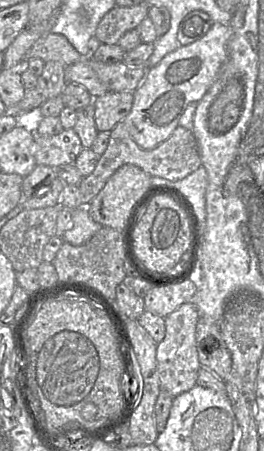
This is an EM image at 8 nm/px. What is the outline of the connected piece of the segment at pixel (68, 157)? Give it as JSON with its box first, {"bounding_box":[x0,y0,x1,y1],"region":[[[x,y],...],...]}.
{"bounding_box":[34,129,83,167],"region":[[[73,129],[63,130],[54,136],[36,136],[34,158],[37,165],[58,167],[75,165],[83,150],[80,138]]]}

